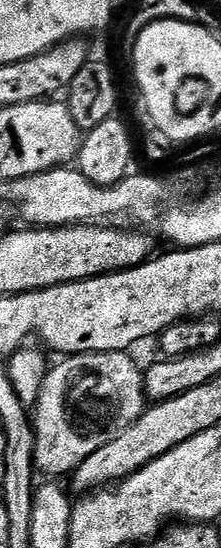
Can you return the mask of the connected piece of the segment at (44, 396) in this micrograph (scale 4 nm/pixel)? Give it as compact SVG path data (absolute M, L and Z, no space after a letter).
M114 350L113 352L93 352L92 354L73 354L59 360L48 369L39 399L33 407L33 433L35 436L35 469L43 476L70 475L84 460L109 444L129 424L142 416L149 399L143 388L144 371L139 370L130 353Z

